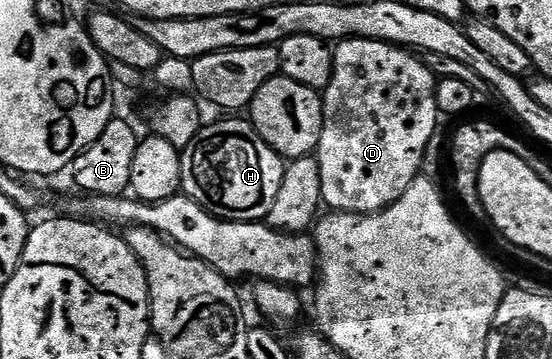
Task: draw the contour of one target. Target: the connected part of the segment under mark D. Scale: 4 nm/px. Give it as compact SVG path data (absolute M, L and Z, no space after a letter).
M341 39L335 44L332 53L332 76L322 88L322 98L324 100L324 124L320 140L316 146L314 157L318 161L318 173L322 181L322 193L320 194L323 206L329 212L350 213L351 215L373 215L398 201L406 189L421 174L420 166L424 163L424 154L428 151L428 142L436 135L436 84L437 76L433 75L423 58L417 57L411 50L403 47L395 47L393 43L383 43L377 39Z

